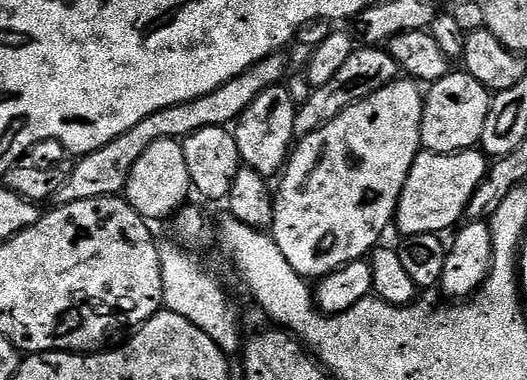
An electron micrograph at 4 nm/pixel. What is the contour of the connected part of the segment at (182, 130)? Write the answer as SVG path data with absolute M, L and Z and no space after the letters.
M281 53L269 55L251 69L244 71L239 77L235 77L227 85L223 85L195 101L159 109L155 113L151 113L151 117L143 117L143 121L139 121L139 125L127 129L127 133L115 137L115 141L103 145L103 149L95 149L90 155L80 156L72 164L65 184L53 194L52 202L60 205L120 196L125 190L127 177L131 173L135 161L139 161L139 157L143 157L143 152L155 141L160 139L183 141L191 133L199 133L199 129L228 128L230 125L236 124L237 119L247 109L247 105L251 105L251 101L255 101L255 97L259 97L259 93L278 86L284 80L281 78L285 75L285 57Z

